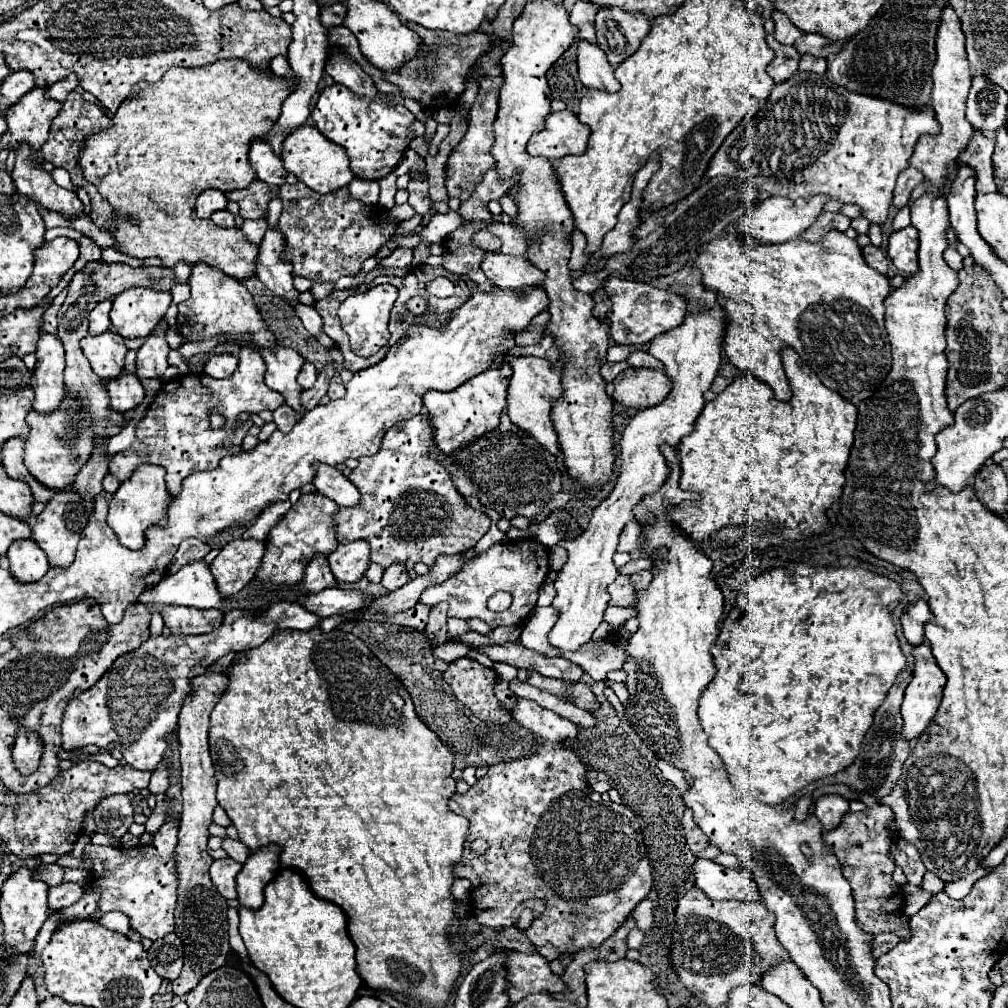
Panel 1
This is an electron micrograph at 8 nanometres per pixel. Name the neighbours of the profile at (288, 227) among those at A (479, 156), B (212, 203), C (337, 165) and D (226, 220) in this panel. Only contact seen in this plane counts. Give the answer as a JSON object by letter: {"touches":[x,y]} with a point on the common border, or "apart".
{"A":"apart","B":"apart","C":{"touches":[317,191]},"D":"apart"}

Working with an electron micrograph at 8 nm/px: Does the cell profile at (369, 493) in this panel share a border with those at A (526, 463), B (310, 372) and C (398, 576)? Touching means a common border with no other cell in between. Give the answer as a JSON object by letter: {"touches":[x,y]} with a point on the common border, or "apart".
{"A":{"touches":[437,461]},"B":"apart","C":{"touches":[393,563]}}

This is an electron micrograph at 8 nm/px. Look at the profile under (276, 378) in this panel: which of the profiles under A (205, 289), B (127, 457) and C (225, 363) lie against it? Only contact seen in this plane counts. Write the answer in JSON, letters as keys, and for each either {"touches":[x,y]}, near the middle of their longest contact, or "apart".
{"A":{"touches":[266,347]},"B":{"touches":[265,373]},"C":"apart"}

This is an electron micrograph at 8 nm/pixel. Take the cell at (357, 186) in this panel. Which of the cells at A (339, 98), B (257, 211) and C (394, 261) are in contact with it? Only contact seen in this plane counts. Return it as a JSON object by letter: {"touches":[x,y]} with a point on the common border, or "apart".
{"A":{"touches":[366,178]},"B":"apart","C":"apart"}

